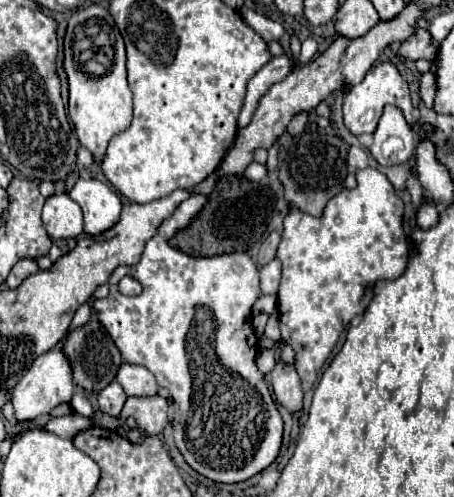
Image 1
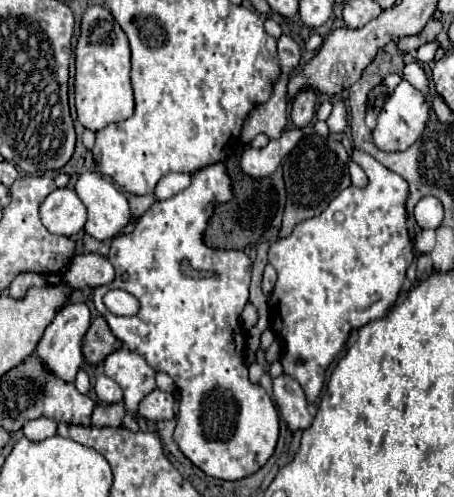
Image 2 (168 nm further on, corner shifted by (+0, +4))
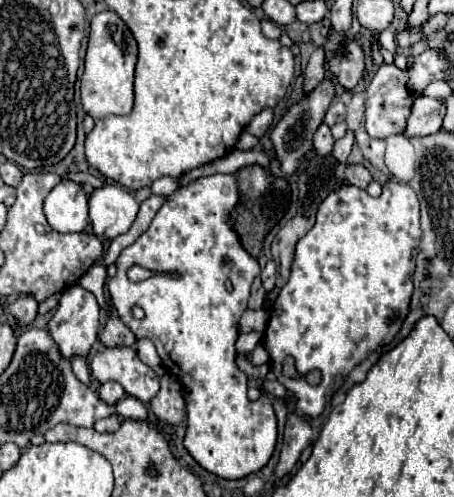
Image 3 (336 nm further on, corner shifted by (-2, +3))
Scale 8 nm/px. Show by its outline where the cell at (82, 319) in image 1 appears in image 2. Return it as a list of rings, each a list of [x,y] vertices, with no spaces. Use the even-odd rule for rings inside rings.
[[[68,302],[52,320],[52,324],[46,328],[42,340],[36,346],[36,356],[42,360],[46,370],[50,370],[54,376],[58,376],[64,382],[74,382],[76,372],[80,370],[84,358],[82,358],[82,336],[86,334],[90,326],[90,310],[84,302]]]

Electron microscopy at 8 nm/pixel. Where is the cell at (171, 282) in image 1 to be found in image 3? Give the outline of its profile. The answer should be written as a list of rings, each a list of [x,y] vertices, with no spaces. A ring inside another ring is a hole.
[[[216,173],[216,175],[210,175],[210,177],[202,177],[202,179],[198,179],[198,181],[190,183],[190,185],[186,185],[186,187],[180,187],[180,189],[178,189],[176,193],[172,193],[172,197],[160,207],[160,211],[158,211],[156,217],[152,219],[148,231],[146,231],[144,235],[140,235],[140,237],[136,239],[136,243],[132,243],[130,247],[126,247],[126,249],[120,253],[120,257],[118,257],[118,261],[116,261],[118,273],[116,273],[116,275],[110,279],[110,283],[108,283],[110,301],[112,301],[114,309],[118,311],[120,319],[134,331],[136,339],[146,337],[146,339],[150,339],[150,341],[156,345],[156,351],[158,351],[158,355],[162,357],[162,363],[164,363],[166,371],[168,371],[170,375],[176,375],[176,379],[184,385],[184,389],[186,389],[186,393],[188,393],[188,399],[186,399],[186,407],[188,407],[188,417],[186,417],[188,429],[186,429],[186,437],[184,437],[186,449],[190,451],[190,455],[192,455],[206,471],[210,471],[210,473],[214,473],[214,475],[218,475],[218,477],[222,477],[222,479],[242,479],[242,477],[246,477],[246,475],[250,475],[250,473],[260,471],[260,469],[270,461],[272,453],[274,453],[274,445],[276,445],[276,435],[278,435],[278,431],[276,431],[276,415],[274,415],[271,400],[265,394],[262,394],[258,398],[258,401],[250,401],[250,399],[246,397],[246,389],[248,389],[248,385],[246,385],[246,375],[244,375],[244,373],[236,367],[236,363],[234,363],[234,359],[236,359],[234,343],[236,343],[236,339],[238,339],[238,329],[236,329],[236,325],[238,325],[240,315],[246,311],[246,303],[248,303],[248,297],[250,297],[252,281],[260,275],[260,265],[258,265],[258,261],[256,261],[252,255],[248,255],[248,253],[244,251],[244,247],[240,245],[238,233],[236,233],[236,231],[232,229],[232,225],[230,225],[230,211],[234,209],[236,203],[238,203],[238,189],[236,189],[236,179],[234,179],[234,175],[220,175],[220,173]],[[224,257],[230,259],[228,265],[224,265]],[[132,265],[146,267],[146,269],[150,269],[154,275],[152,275],[150,279],[142,281],[142,283],[132,283],[132,281],[126,277],[126,271],[128,271],[128,267],[132,267]],[[168,271],[178,271],[180,277],[178,277],[178,279],[172,279],[172,277],[166,275]],[[134,305],[140,305],[140,307],[144,309],[146,319],[136,321],[136,319],[132,317],[132,307],[134,307]]]

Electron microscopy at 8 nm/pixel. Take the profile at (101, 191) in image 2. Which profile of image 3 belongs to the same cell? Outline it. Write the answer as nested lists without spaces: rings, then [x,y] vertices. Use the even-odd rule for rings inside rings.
[[[113,183],[96,189],[90,199],[90,219],[98,237],[114,239],[130,229],[136,219],[138,203],[130,191]]]

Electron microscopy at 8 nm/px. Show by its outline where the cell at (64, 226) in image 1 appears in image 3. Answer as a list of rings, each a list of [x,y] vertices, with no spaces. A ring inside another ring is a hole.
[[[62,179],[46,197],[44,213],[58,233],[78,233],[88,225],[88,195],[76,181]]]

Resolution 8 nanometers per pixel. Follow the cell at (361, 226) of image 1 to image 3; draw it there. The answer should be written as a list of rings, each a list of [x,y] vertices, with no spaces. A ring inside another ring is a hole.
[[[390,181],[384,185],[380,197],[370,197],[366,191],[350,185],[328,195],[324,203],[320,203],[314,227],[296,243],[292,275],[268,309],[270,321],[260,343],[270,355],[270,367],[278,383],[290,391],[288,397],[282,399],[288,409],[304,417],[318,417],[330,397],[342,387],[348,373],[364,363],[378,347],[392,343],[408,315],[420,235],[420,203],[408,183]],[[286,355],[294,357],[300,379],[282,375],[282,361]],[[312,369],[320,369],[322,373],[322,383],[316,387],[308,385],[304,379]]]

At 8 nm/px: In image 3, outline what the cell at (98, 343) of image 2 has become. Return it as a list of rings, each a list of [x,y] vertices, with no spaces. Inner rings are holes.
[[[110,317],[104,331],[100,333],[100,339],[106,347],[118,347],[118,345],[134,345],[136,337],[132,333],[132,329],[128,329],[120,317]]]

